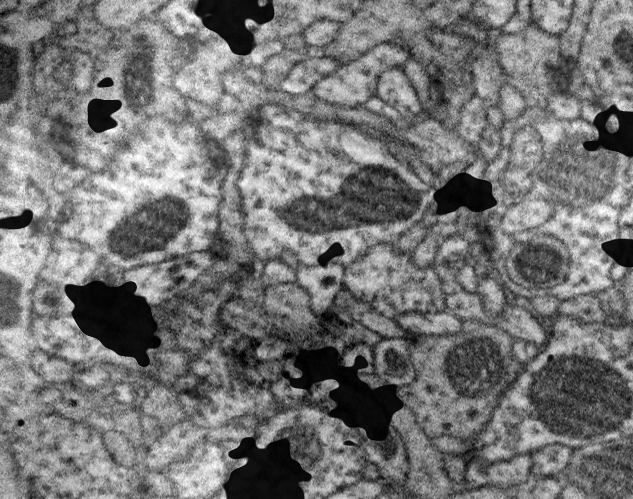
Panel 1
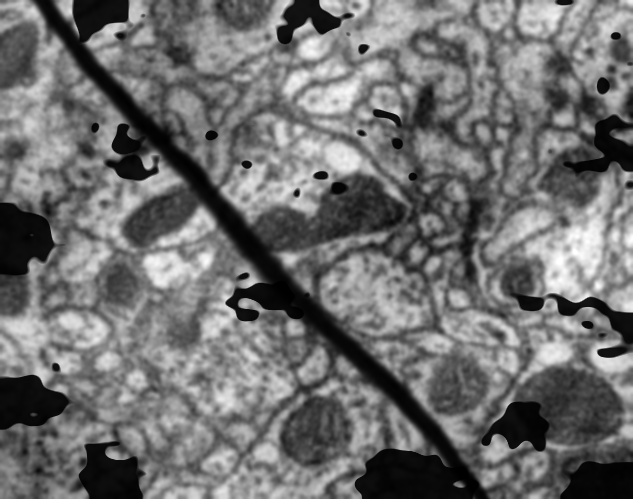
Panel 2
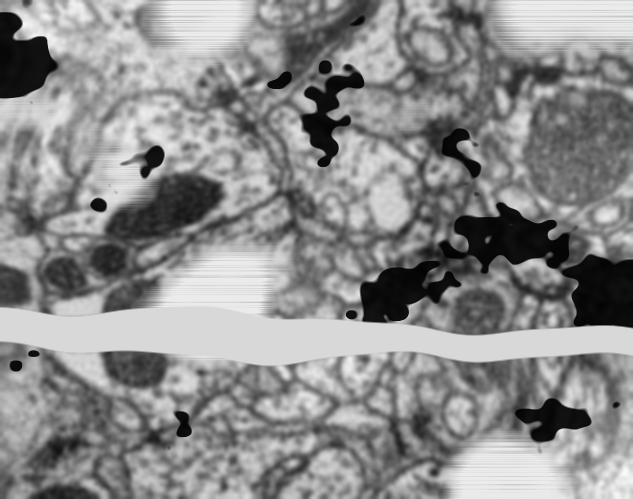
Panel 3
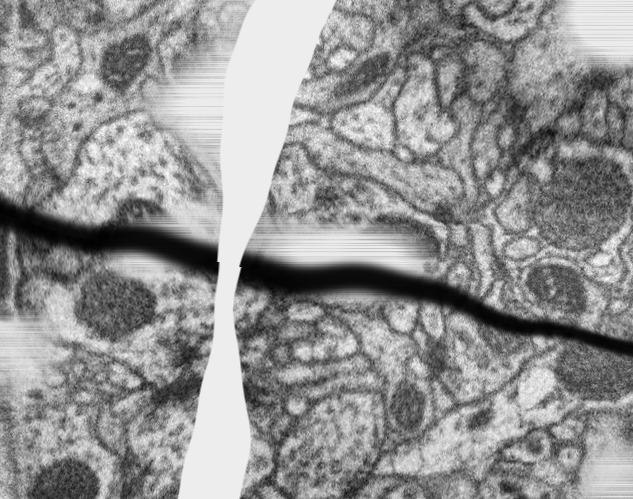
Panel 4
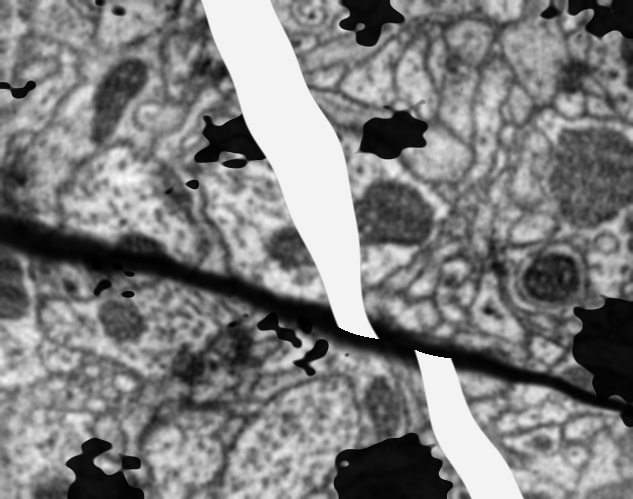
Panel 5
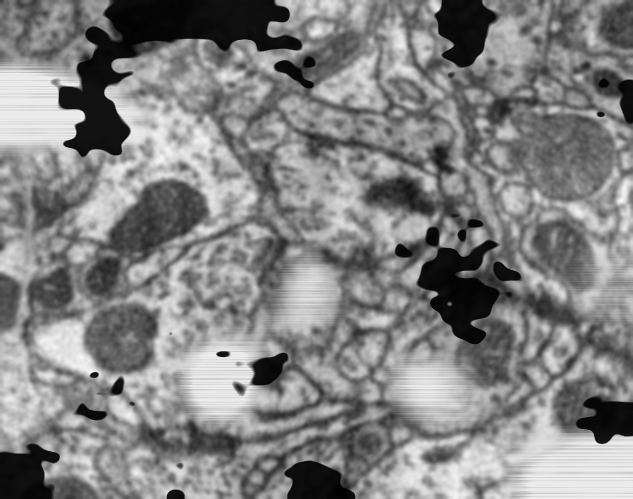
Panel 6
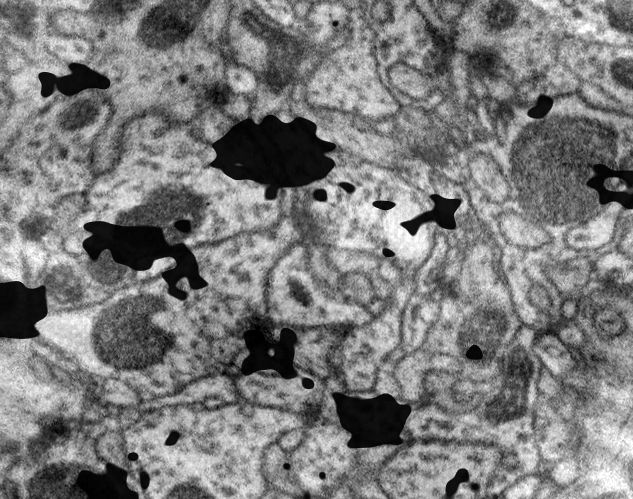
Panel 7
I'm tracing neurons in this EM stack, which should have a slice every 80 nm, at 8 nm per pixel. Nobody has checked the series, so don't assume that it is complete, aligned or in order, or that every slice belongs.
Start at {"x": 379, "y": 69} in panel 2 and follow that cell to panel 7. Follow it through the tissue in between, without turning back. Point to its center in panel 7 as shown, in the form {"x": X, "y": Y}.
{"x": 351, "y": 82}

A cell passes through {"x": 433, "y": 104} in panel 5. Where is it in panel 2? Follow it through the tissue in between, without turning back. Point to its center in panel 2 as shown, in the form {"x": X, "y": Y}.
{"x": 390, "y": 107}

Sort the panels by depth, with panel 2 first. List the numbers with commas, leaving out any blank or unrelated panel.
2, 1, 5, 4, 6, 3, 7

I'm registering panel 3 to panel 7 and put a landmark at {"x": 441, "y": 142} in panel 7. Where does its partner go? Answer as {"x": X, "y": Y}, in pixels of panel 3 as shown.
{"x": 447, "y": 109}

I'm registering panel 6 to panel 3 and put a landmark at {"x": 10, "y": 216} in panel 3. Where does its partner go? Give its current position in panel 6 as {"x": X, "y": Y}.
{"x": 33, "y": 210}

